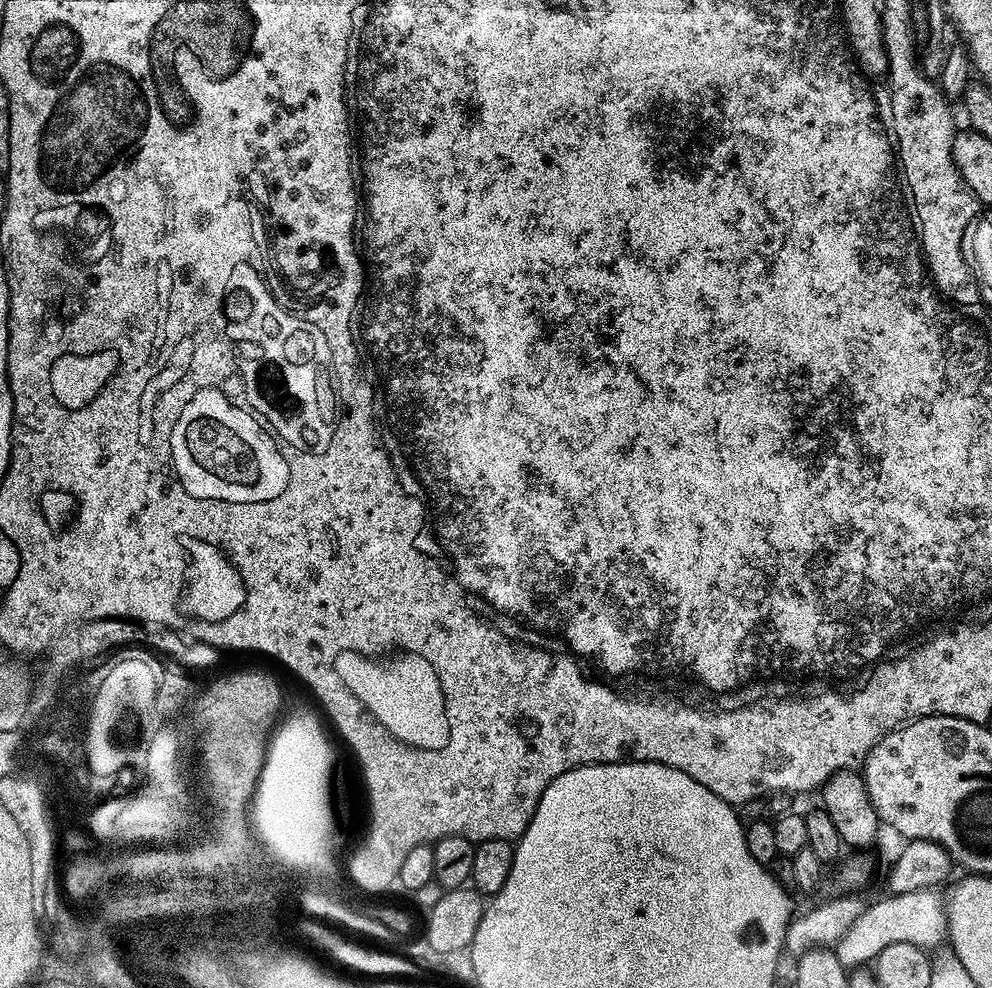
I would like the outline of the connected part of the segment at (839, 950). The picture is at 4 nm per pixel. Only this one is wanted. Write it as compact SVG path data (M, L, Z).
M925 890L900 895L885 895L885 900L877 904L869 903L864 912L845 934L834 945L836 957L849 970L859 969L875 961L880 951L891 943L914 943L920 949L933 950L946 940L948 922L946 904L941 893L936 890Z

